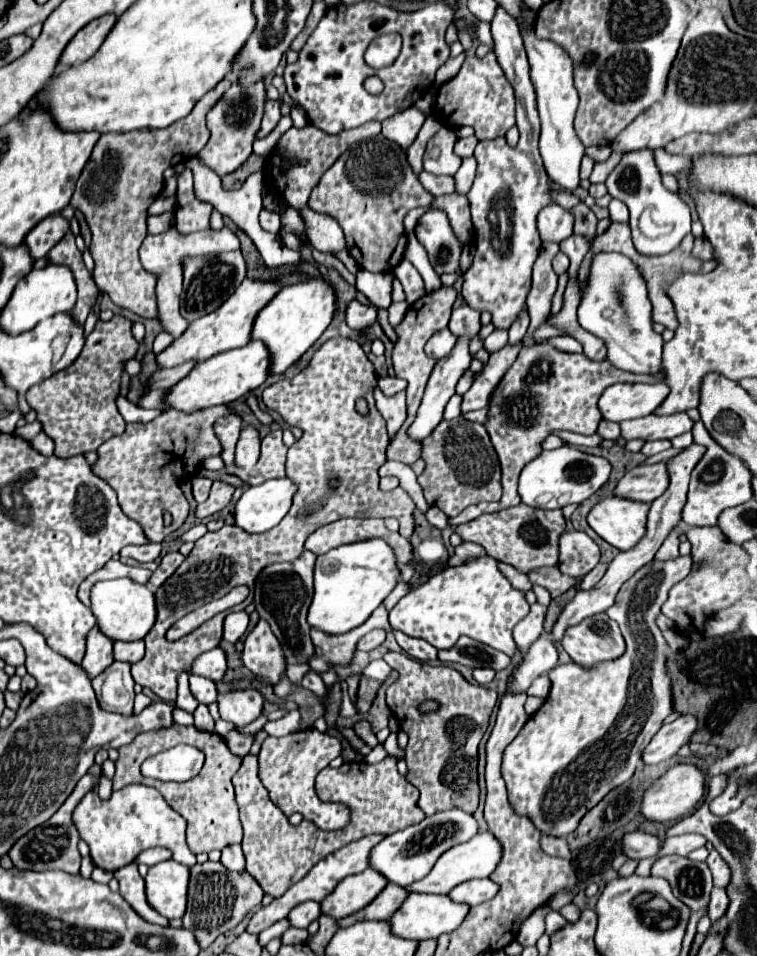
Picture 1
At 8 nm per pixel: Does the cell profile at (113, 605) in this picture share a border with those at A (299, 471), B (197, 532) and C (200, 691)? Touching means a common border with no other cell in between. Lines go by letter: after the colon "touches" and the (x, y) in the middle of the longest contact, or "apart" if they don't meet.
A: touches (156, 614)
B: apart
C: apart

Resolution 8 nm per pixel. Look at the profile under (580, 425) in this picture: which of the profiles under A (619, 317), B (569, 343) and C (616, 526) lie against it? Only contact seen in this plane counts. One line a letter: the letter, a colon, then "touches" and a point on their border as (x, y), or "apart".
A: touches (623, 368)
B: touches (560, 349)
C: apart

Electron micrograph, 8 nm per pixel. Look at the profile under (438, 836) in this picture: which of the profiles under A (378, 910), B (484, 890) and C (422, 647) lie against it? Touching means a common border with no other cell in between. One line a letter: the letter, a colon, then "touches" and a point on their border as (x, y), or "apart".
A: touches (398, 883)
B: apart
C: apart

